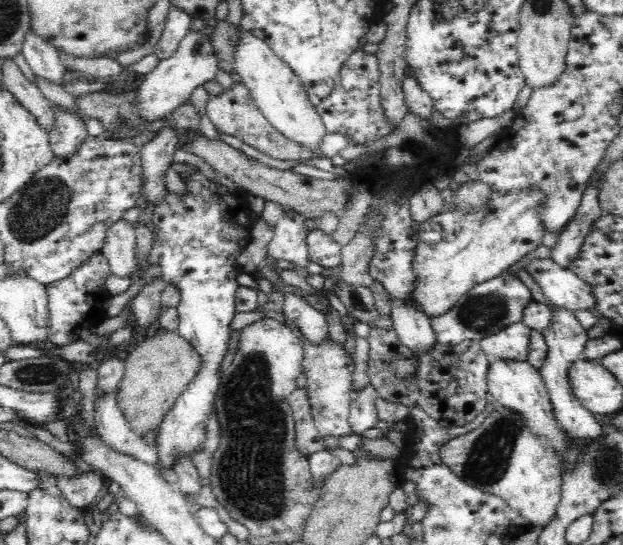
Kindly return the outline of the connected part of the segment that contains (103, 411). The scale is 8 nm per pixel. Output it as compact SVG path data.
M104 393L94 400L95 430L104 443L108 443L118 453L138 458L146 464L158 468L160 476L168 483L176 484L178 476L172 468L158 463L157 450L147 445L128 424L122 410L118 407L116 394Z

